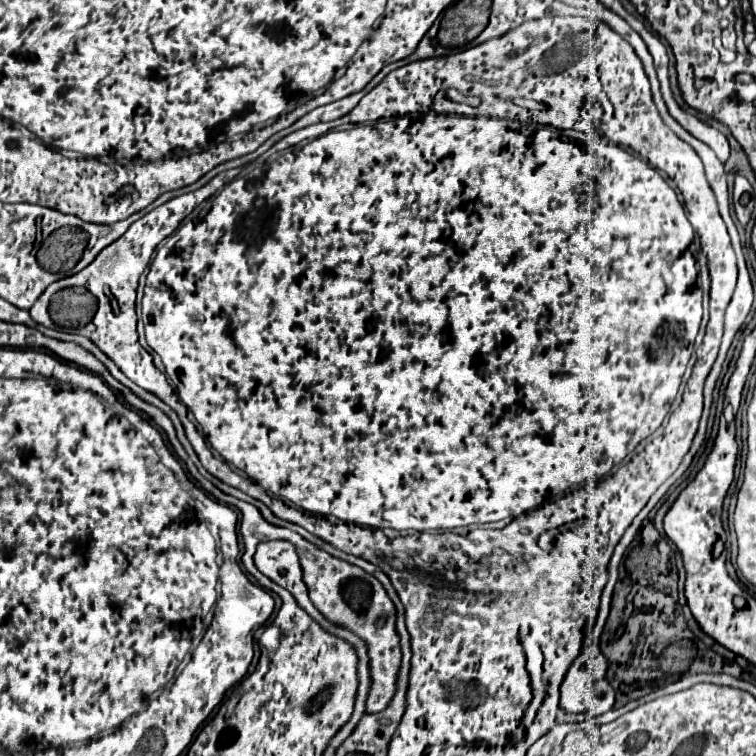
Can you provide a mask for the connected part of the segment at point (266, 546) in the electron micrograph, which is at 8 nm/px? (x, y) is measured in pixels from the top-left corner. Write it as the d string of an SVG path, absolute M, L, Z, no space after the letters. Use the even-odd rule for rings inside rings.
M268 541L268 543L260 543L258 549L256 549L256 555L254 555L254 563L256 563L256 567L258 567L266 577L270 577L270 579L272 579L274 583L278 583L280 587L288 589L288 591L296 597L298 605L300 605L302 609L306 609L328 633L338 635L338 637L346 639L348 643L352 643L352 647L356 649L358 659L360 659L360 663L358 663L358 681L360 681L360 685L358 685L356 707L354 707L354 713L352 713L350 719L360 721L360 717L366 713L366 697L368 697L368 689L370 689L370 657L368 657L368 647L366 647L366 643L364 643L358 635L354 635L352 631L348 631L348 629L344 629L344 627L340 627L340 625L332 625L332 621L328 621L328 619L312 605L312 601L310 601L310 597L308 597L308 589L304 587L304 581L302 581L302 567L300 567L300 561L298 561L298 555L296 555L296 547L294 547L290 541Z

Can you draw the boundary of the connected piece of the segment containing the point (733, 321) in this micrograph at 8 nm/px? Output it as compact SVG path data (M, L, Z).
M738 281L736 285L736 291L734 291L734 297L726 309L726 321L724 321L724 337L722 337L722 345L720 345L720 353L718 353L718 359L710 371L710 381L708 381L708 387L716 383L720 371L722 371L722 363L726 359L726 353L736 337L736 333L740 331L742 323L746 321L748 313L750 313L750 307L752 307L752 283L750 281Z

